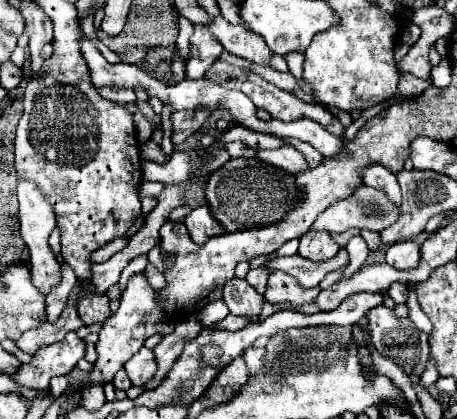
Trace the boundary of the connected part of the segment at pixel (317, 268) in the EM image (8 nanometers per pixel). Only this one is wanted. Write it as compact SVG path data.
M340 249L334 259L324 261L324 263L314 263L314 261L302 259L300 255L292 255L292 257L270 259L270 261L266 261L264 269L268 273L282 269L284 273L290 273L292 277L296 277L302 287L316 287L326 277L326 273L342 267L346 261L348 261L348 251Z

